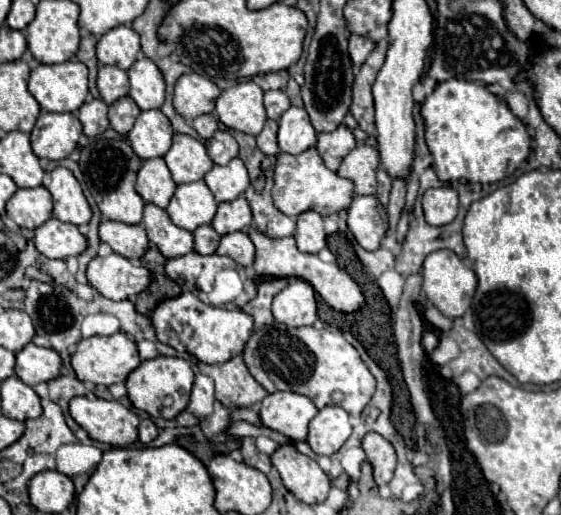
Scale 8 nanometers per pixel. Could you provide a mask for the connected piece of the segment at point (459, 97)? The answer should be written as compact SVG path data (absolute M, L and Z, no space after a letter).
M449 79L435 87L435 91L423 101L421 117L425 123L425 143L433 155L433 169L441 181L467 179L473 183L495 183L505 175L511 175L529 155L529 133L525 125L501 103L493 93L485 91L483 83Z

